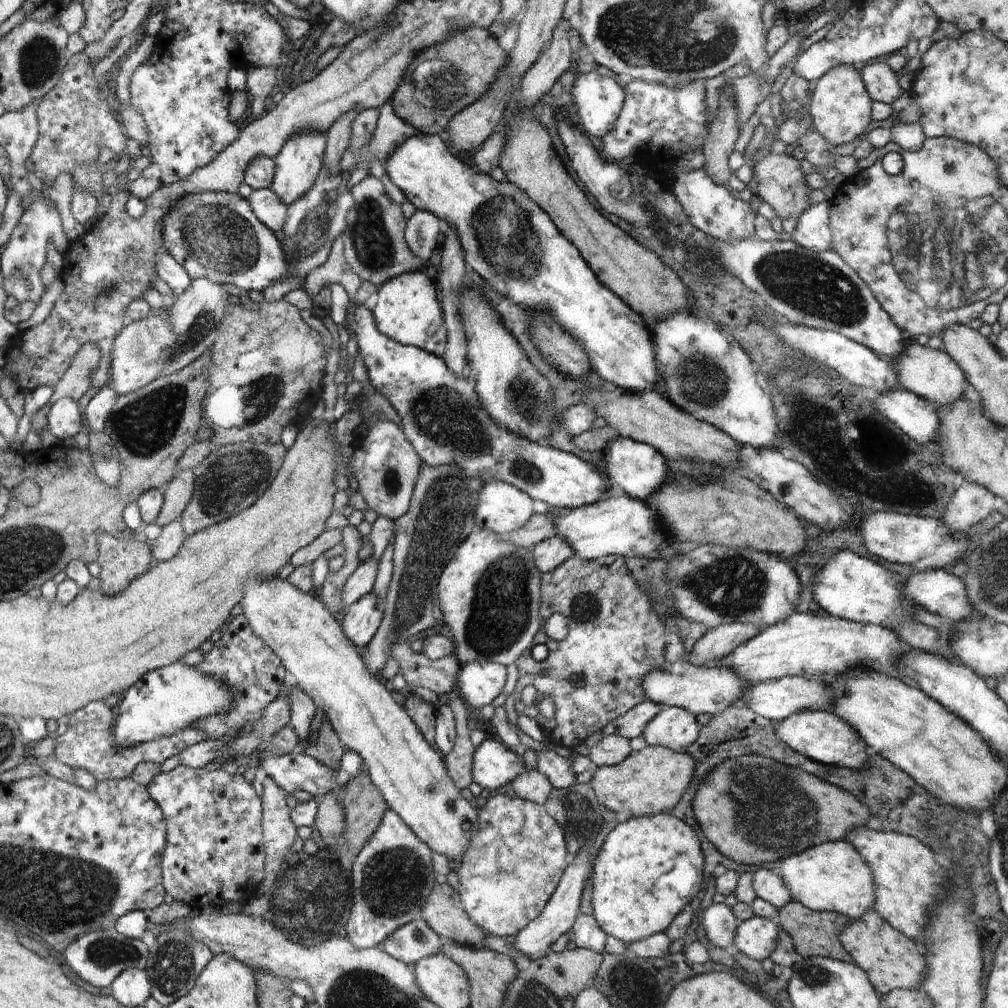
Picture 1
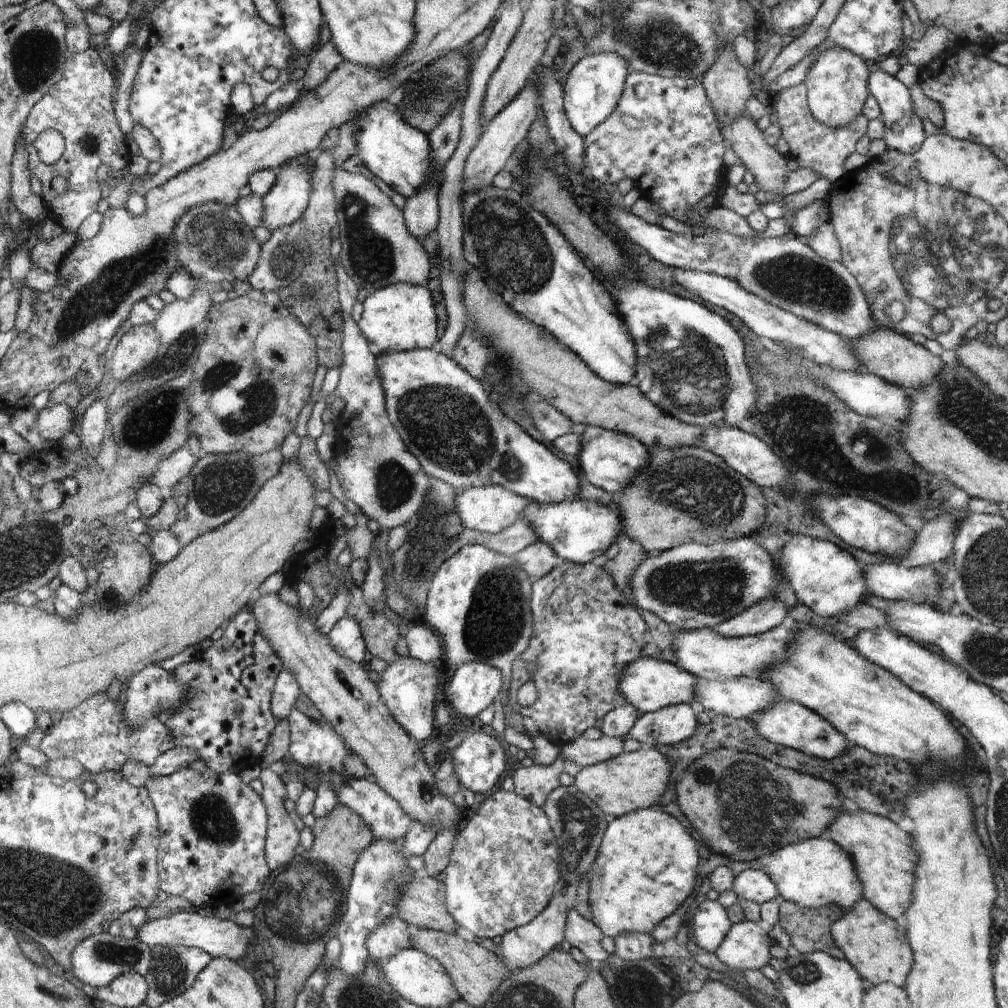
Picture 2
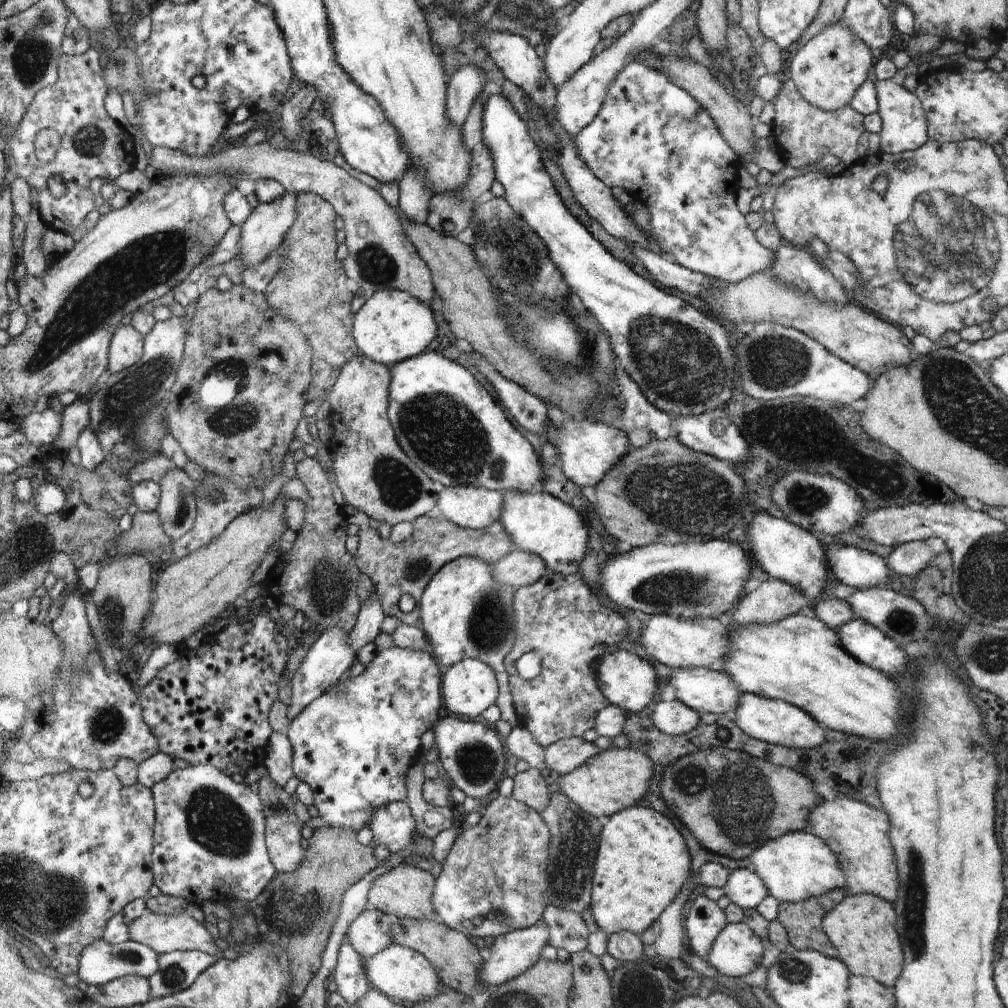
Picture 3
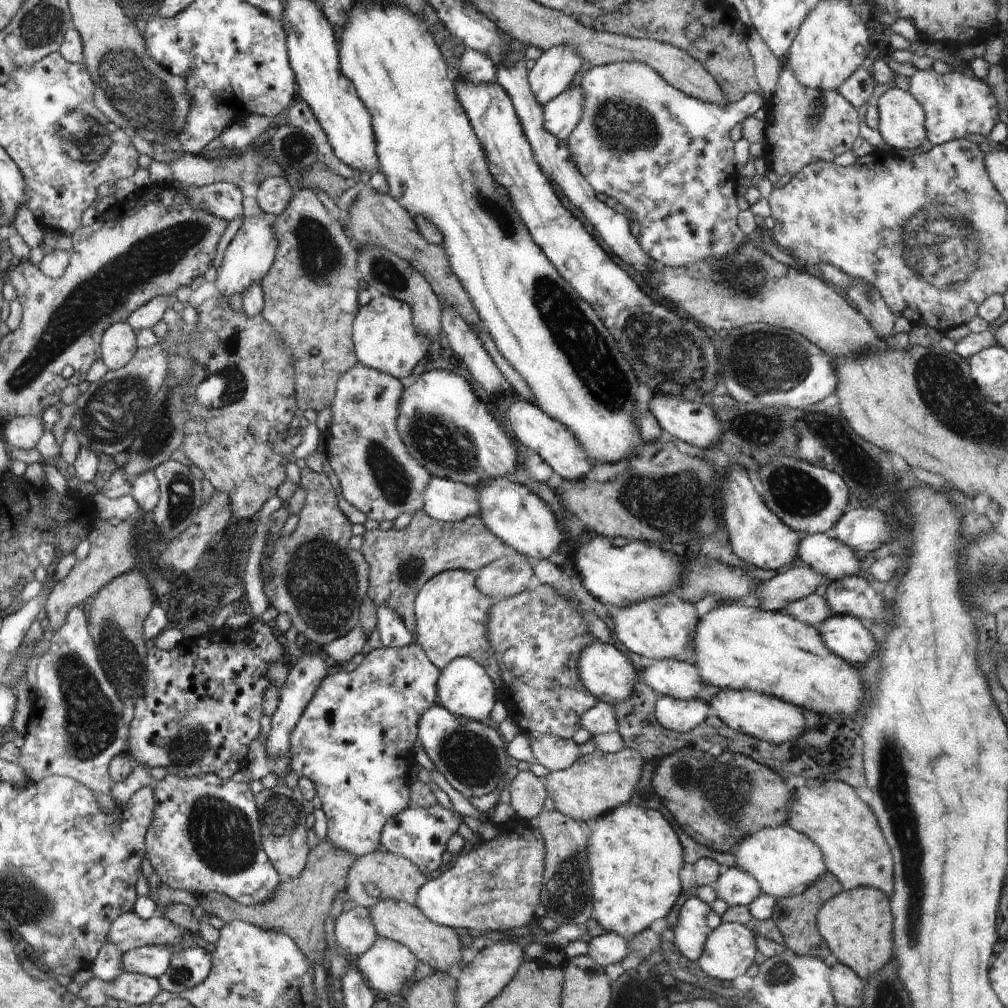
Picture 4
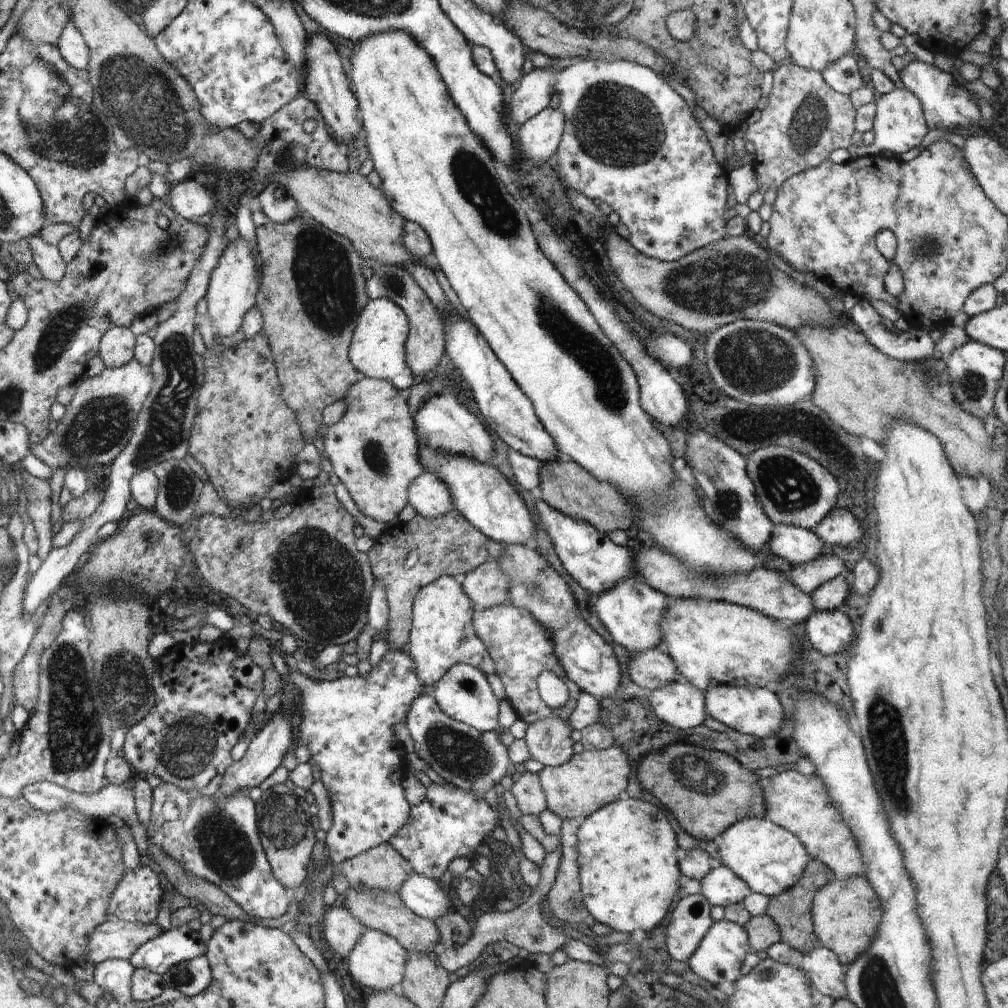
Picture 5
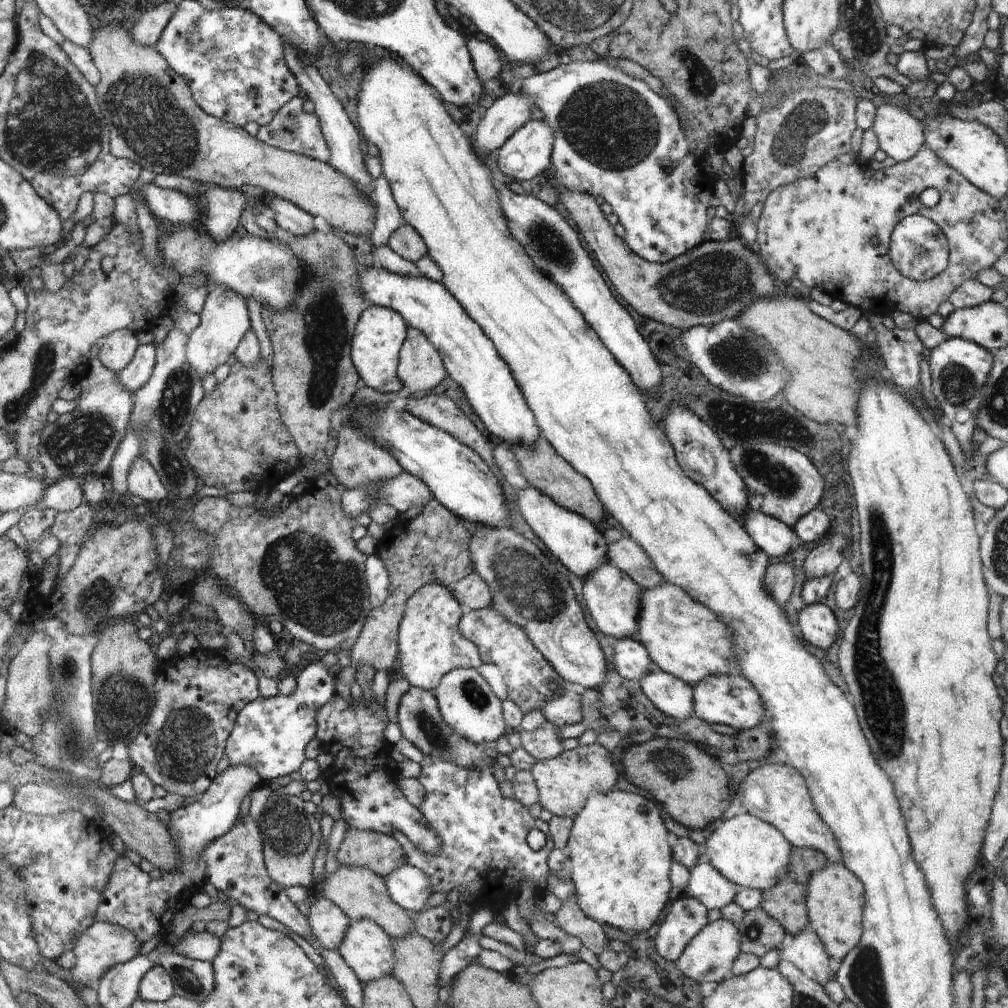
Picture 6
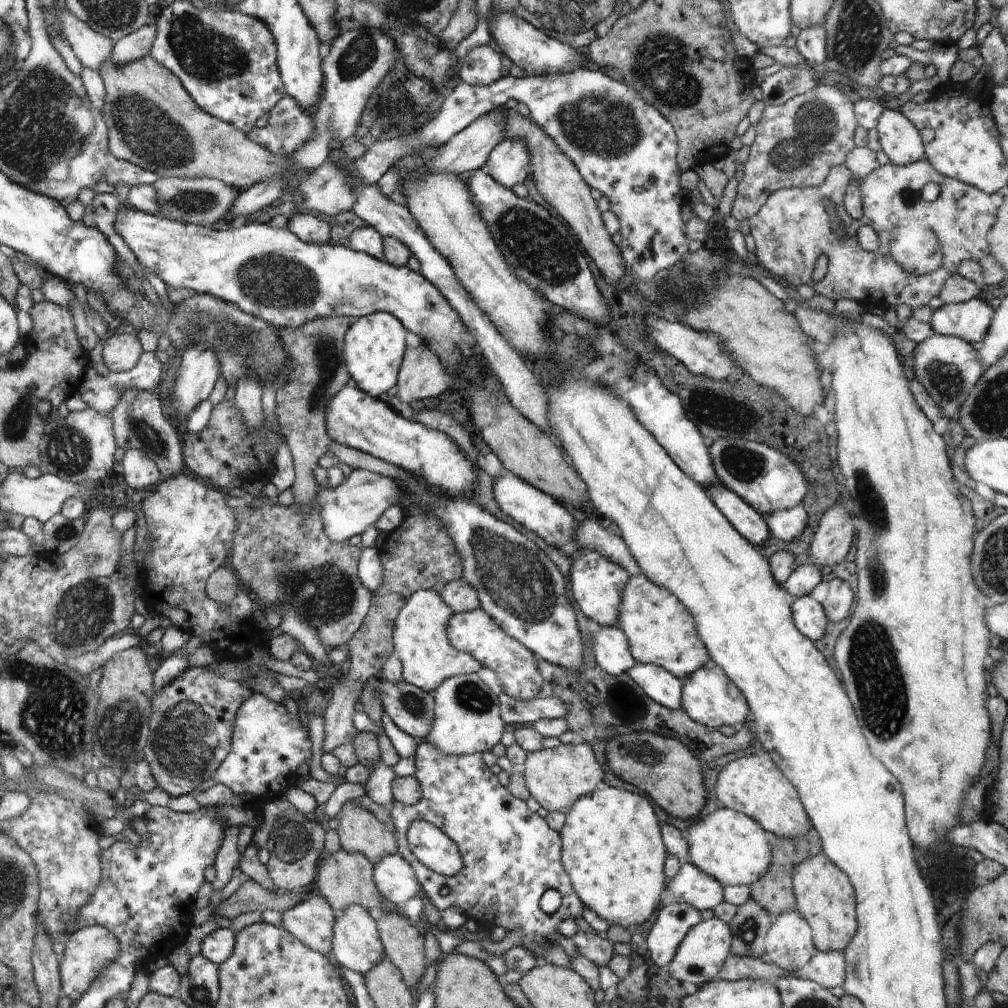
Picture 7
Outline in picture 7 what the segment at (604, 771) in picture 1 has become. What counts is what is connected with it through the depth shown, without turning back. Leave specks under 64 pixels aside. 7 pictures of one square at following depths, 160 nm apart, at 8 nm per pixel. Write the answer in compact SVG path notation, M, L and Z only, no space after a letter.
M562 743L556 748L527 752L521 771L529 794L547 811L567 812L575 807L576 800L591 794L604 778L604 772L587 743Z

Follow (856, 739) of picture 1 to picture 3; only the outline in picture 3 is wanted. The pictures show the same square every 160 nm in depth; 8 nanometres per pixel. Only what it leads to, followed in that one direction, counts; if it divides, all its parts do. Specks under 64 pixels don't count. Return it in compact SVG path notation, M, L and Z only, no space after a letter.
M754 693L740 695L737 709L732 718L748 736L773 745L795 749L813 749L822 744L826 738L825 728L801 708L778 699L767 699Z

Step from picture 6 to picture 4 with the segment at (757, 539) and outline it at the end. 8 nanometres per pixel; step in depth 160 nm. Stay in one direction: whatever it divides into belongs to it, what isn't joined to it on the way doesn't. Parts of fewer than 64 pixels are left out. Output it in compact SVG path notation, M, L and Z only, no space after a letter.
M825 533L802 535L802 538L797 550L798 563L812 567L827 580L839 581L857 575L861 569L856 553L840 540Z

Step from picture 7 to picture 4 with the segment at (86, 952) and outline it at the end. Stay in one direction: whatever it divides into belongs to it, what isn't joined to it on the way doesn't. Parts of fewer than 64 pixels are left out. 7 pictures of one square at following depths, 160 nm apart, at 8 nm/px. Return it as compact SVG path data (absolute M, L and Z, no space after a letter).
M134 910L120 915L111 924L107 934L107 940L118 945L123 953L146 945L189 949L197 946L197 937L199 936L195 931L182 928L162 914L142 919Z

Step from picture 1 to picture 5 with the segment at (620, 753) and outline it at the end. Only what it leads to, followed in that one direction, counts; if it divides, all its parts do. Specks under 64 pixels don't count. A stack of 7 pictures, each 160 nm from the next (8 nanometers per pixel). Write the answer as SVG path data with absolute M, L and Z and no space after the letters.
M560 715L546 716L527 726L523 741L530 757L542 765L561 766L573 754L572 732Z

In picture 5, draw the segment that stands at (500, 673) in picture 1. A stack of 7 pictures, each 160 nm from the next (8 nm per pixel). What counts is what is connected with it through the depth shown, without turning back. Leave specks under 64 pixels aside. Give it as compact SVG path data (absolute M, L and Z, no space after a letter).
M460 663L452 667L447 675L435 684L431 694L438 702L439 708L453 720L476 728L482 733L496 731L496 728L500 727L500 701L490 690L486 675L470 664Z

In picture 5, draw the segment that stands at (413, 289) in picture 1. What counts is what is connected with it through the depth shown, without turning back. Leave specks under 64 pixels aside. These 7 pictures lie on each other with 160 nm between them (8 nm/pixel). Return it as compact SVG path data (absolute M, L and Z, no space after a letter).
M385 297L372 300L359 317L355 339L350 348L351 364L366 378L389 381L398 390L412 388L416 381L406 363L406 341L409 335L410 322L402 308Z

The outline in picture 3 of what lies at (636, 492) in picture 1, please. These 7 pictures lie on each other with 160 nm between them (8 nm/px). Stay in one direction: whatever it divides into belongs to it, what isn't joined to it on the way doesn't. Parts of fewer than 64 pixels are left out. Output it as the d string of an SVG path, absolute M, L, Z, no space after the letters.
M566 417L560 429L550 424L542 440L552 441L556 445L565 475L579 487L585 487L590 491L627 455L632 447L627 433L620 429L594 420L571 417Z

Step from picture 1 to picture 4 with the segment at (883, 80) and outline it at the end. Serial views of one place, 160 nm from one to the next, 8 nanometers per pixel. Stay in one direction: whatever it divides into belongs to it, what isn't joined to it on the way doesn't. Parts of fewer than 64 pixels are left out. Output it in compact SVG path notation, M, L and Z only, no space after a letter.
M891 87L876 100L879 132L892 151L927 145L923 106L904 89Z

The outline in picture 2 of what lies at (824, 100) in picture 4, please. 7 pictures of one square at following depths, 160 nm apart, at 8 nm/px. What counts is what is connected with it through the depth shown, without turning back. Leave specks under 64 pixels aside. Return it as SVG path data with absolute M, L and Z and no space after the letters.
M804 84L782 89L771 97L769 107L774 121L780 125L782 137L790 147L787 157L795 160L801 168L816 170L819 177L827 178L830 183L846 174L844 160L854 154L858 140L867 135L869 121L862 114L854 116L844 128L830 128L826 124L821 124L812 117L809 110Z

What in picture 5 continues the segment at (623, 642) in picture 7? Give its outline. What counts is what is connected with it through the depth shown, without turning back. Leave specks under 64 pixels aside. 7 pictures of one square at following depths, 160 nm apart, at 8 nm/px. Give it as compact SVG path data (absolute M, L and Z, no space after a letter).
M660 647L630 655L626 667L631 680L650 692L681 679L674 660Z

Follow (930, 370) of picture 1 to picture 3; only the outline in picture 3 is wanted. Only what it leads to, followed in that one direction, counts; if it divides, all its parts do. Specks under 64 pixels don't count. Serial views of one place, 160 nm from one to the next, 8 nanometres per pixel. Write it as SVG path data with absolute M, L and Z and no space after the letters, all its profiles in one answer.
M768 269L756 272L738 284L720 280L715 280L715 283L719 292L712 299L704 301L716 316L728 318L736 325L756 322L795 328L817 340L845 363L865 372L873 381L890 369L907 367L915 361L917 351L901 327L882 320L854 302L840 307L834 303L824 303L813 295L804 295L799 289L778 283Z

